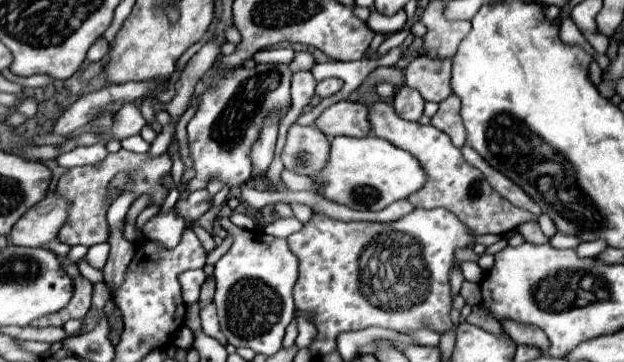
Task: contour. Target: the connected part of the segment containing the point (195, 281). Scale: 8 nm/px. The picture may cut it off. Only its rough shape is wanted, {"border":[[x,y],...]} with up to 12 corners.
{"border":[[202,269],[184,271],[178,281],[186,305],[198,301],[206,279]]}

